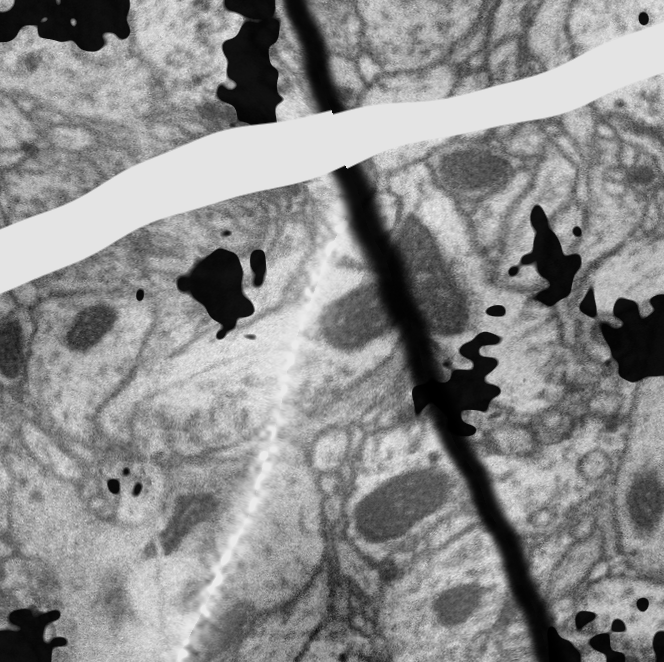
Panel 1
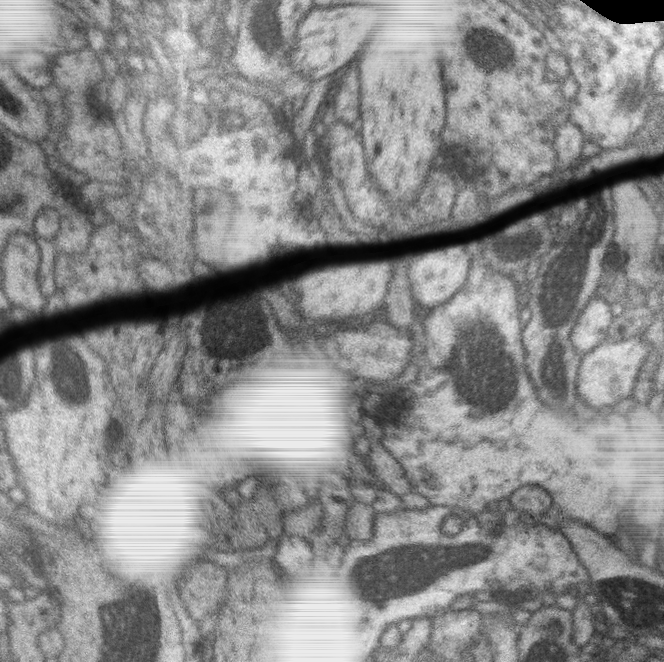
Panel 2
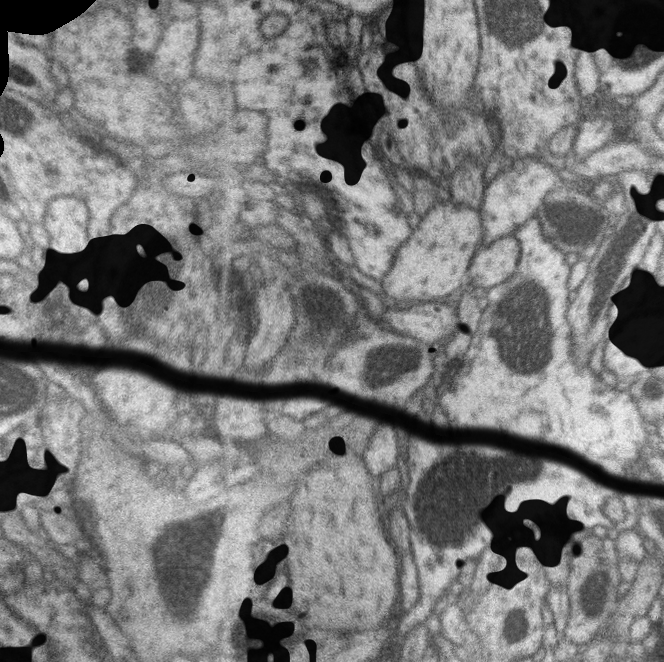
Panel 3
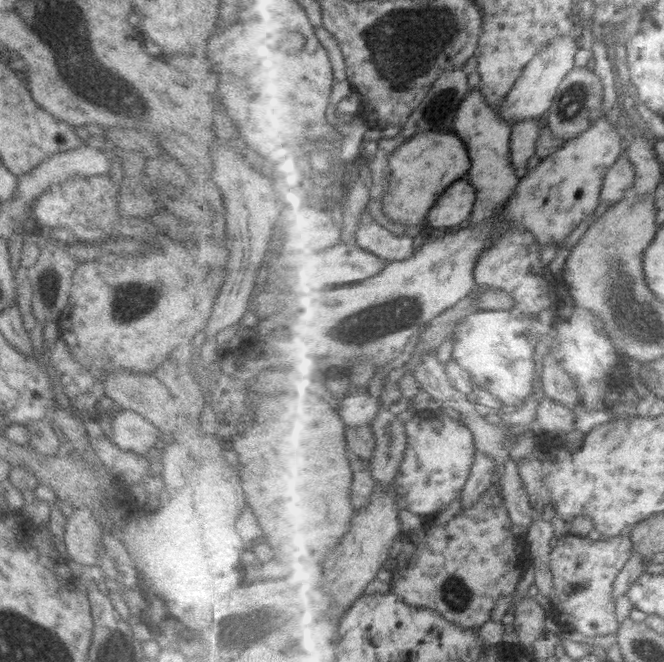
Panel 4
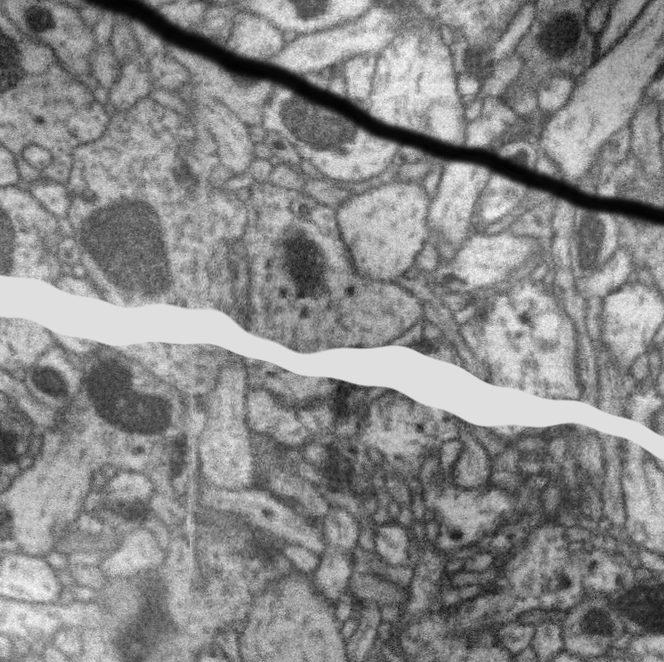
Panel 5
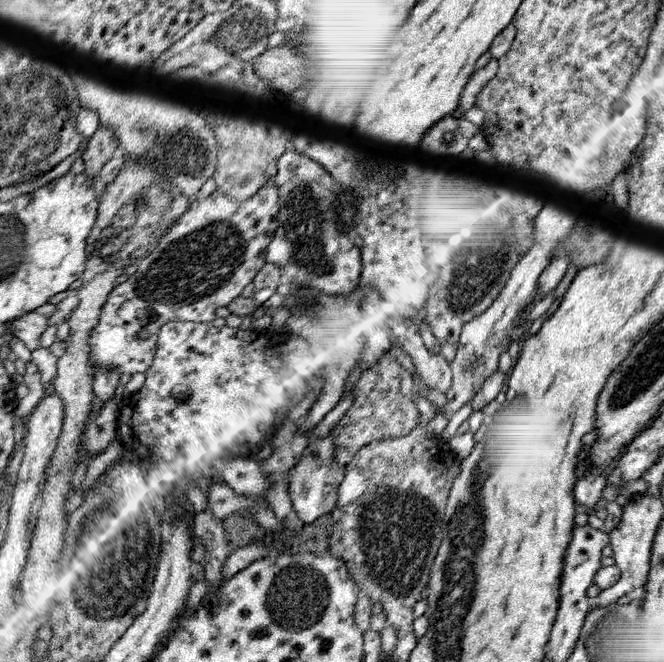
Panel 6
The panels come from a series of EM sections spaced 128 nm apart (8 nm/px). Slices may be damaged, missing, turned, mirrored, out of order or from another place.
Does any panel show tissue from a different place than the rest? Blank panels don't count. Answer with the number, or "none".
6

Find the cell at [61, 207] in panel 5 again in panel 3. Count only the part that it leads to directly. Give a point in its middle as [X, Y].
[66, 221]

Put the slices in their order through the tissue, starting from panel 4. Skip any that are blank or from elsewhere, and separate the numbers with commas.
4, 1, 3, 2, 5

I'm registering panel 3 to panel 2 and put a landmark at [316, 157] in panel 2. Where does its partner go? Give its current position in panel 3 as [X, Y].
[366, 81]

